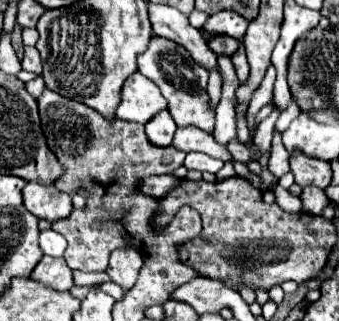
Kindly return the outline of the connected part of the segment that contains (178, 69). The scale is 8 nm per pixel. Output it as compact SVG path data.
M161 37L151 39L147 51L137 57L137 63L139 63L139 73L155 81L157 87L161 89L163 97L169 103L169 113L173 121L177 123L177 127L193 125L207 133L213 133L215 111L209 107L209 95L207 95L209 73L201 65L197 65L181 45L169 39L161 39Z

